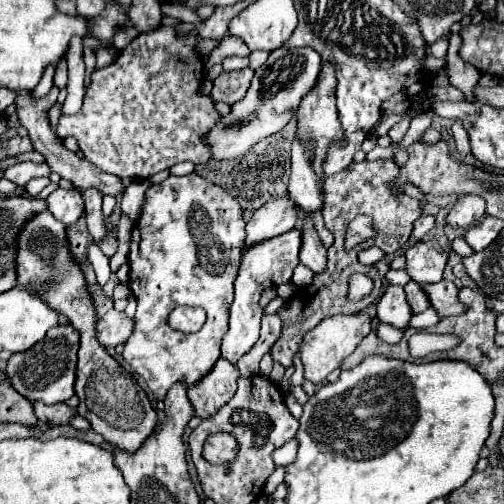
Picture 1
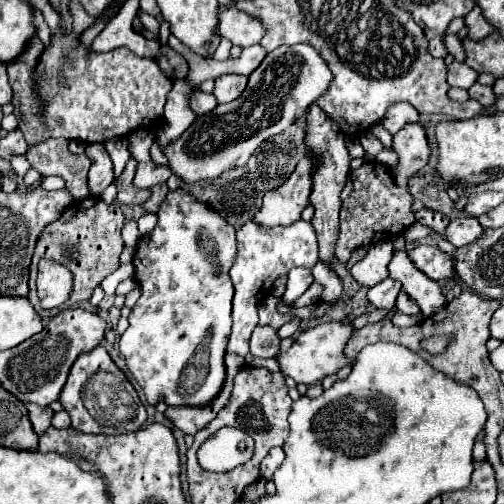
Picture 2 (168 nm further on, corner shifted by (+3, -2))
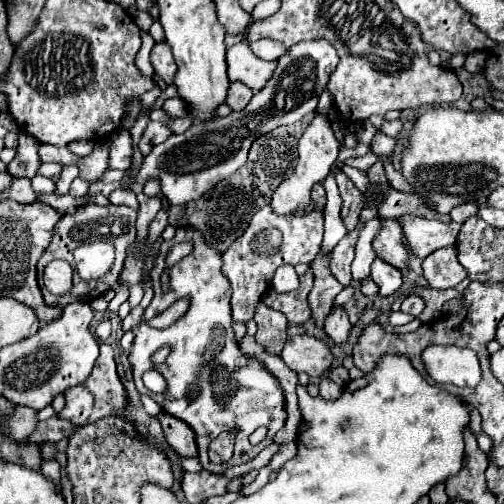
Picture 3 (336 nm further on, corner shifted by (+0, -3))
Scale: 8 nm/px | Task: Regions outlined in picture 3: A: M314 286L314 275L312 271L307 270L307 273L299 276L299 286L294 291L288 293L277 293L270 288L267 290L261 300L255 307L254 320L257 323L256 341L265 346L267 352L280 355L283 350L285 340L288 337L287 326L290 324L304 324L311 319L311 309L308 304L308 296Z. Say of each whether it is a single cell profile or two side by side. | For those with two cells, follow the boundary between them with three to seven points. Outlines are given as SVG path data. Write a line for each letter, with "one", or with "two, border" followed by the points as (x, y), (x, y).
A: two, border (259, 300), (272, 309), (276, 309), (288, 322)

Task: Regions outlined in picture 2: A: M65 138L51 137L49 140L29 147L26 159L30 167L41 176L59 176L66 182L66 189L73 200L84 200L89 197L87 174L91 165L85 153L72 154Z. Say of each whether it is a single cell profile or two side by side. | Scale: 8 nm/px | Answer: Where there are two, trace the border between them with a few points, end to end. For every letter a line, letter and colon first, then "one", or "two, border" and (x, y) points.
A: one

